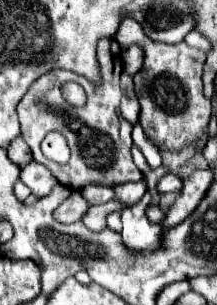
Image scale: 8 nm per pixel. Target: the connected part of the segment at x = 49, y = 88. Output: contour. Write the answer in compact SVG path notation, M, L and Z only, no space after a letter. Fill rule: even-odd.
M109 37L99 39L97 61L99 61L99 73L101 73L99 85L91 85L91 81L85 81L85 77L79 77L77 73L53 69L51 73L41 75L17 105L21 131L23 131L27 145L31 147L33 159L45 165L53 173L53 177L69 189L83 189L89 183L109 183L111 187L113 183L127 183L127 181L143 179L141 171L135 167L133 157L131 157L133 123L125 121L119 113L119 99L121 99L119 75L123 71L119 43ZM67 81L77 81L81 87L85 87L85 93L87 93L85 107L75 109L65 103L63 95L59 95L59 87ZM53 129L59 131L67 139L69 145L73 145L73 157L65 165L49 161L39 149L43 137Z

